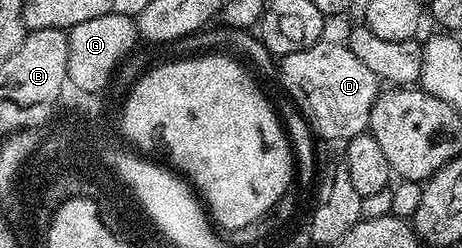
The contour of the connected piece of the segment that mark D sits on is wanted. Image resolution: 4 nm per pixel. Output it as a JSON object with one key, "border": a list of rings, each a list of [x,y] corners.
{"border":[[[322,38],[316,44],[295,54],[280,57],[281,84],[290,101],[305,115],[306,122],[318,137],[325,140],[348,142],[362,135],[369,127],[371,106],[375,106],[377,93],[382,91],[382,81],[355,54],[351,54],[348,43],[336,44]]]}

